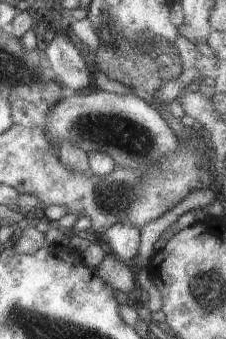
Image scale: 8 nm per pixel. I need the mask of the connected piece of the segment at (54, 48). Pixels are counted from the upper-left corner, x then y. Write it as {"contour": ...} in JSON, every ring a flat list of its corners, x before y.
{"contour":[[55,31,55,39,42,52,45,63,51,65,55,81,61,87,83,92,89,83,92,68,87,67,81,51,68,32]]}

